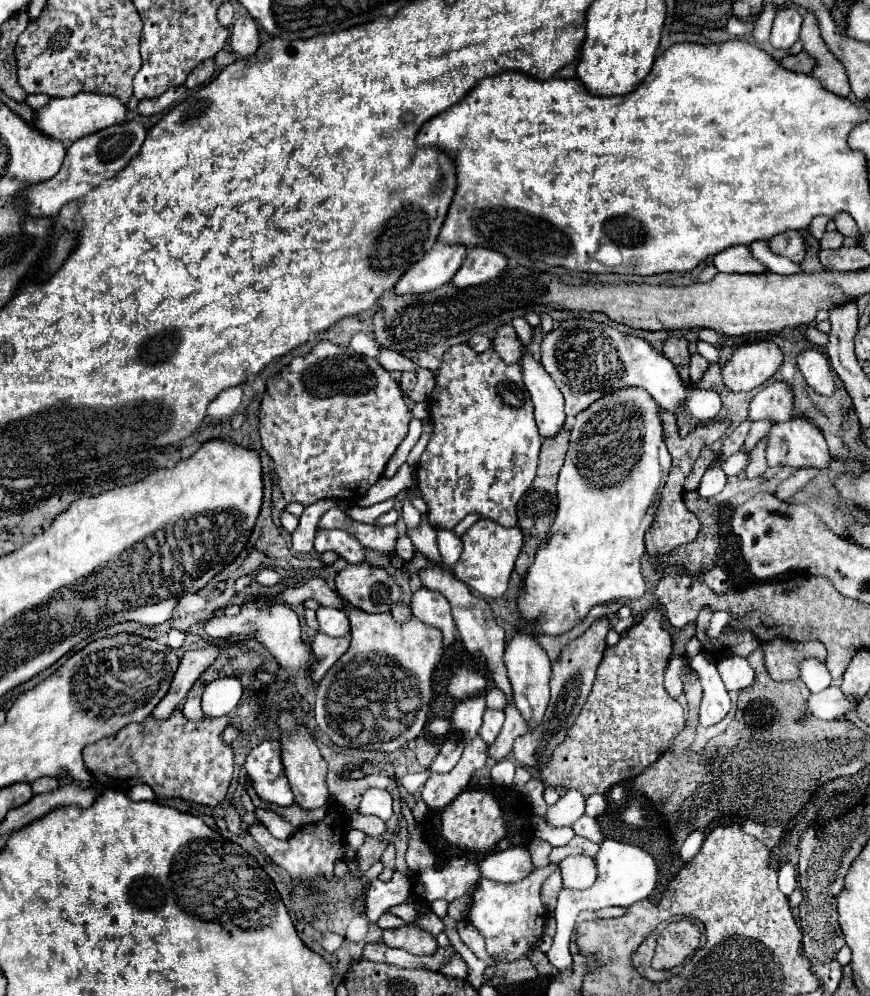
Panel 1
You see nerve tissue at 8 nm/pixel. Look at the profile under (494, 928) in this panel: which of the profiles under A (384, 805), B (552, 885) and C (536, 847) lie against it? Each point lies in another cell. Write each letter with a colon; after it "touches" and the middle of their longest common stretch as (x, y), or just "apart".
A: apart
B: touches (540, 892)
C: touches (542, 867)

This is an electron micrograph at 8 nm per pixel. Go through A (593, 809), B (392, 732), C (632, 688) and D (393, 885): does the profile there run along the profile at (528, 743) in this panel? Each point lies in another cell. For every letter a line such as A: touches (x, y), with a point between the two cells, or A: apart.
A: apart
B: apart
C: touches (579, 710)
D: apart

